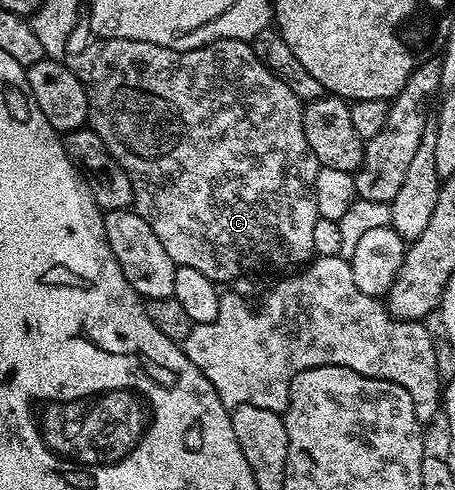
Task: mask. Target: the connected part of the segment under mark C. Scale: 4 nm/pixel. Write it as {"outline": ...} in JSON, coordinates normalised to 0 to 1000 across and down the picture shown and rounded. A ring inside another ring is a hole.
{"outline":[[[231,78],[202,82],[196,94],[180,96],[163,110],[156,112],[160,118],[154,118],[154,133],[163,155],[180,163],[180,180],[189,180],[193,198],[191,255],[215,278],[224,278],[224,294],[233,294],[242,318],[251,318],[277,359],[286,359],[299,435],[312,441],[312,449],[321,449],[321,457],[330,457],[330,465],[338,465],[338,482],[347,482],[356,506],[365,506],[374,531],[382,531],[389,543],[435,547],[444,563],[470,578],[490,580],[510,576],[534,559],[607,559],[613,551],[637,549],[640,543],[666,545],[697,516],[695,453],[705,451],[705,441],[692,371],[705,337],[697,331],[681,294],[673,294],[668,216],[659,200],[646,196],[646,188],[637,188],[637,180],[629,180],[629,171],[620,171],[620,163],[611,163],[611,155],[602,155],[602,147],[593,147],[585,131],[576,131],[547,88],[523,80],[479,80],[477,86],[422,104],[391,106],[327,86]]]}

